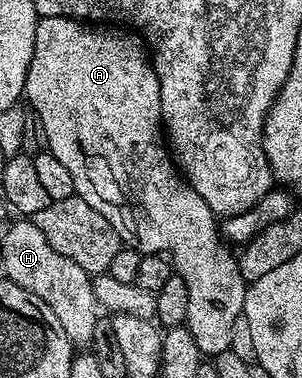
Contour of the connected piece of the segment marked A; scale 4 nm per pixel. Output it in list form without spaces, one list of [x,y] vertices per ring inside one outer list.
[[[39,17],[36,24],[36,40],[34,41],[32,60],[26,73],[24,98],[27,103],[30,101],[29,109],[39,118],[49,153],[54,154],[56,160],[60,160],[60,164],[64,164],[64,168],[68,168],[74,181],[75,195],[83,198],[88,204],[92,204],[92,208],[96,208],[96,212],[100,212],[100,216],[104,216],[104,220],[108,220],[108,224],[112,224],[112,228],[116,228],[116,232],[122,237],[122,241],[127,247],[137,250],[142,256],[147,254],[165,256],[173,273],[182,278],[184,284],[188,284],[188,316],[184,325],[192,332],[192,340],[196,340],[196,348],[200,348],[200,352],[204,356],[217,356],[229,350],[233,325],[236,324],[237,318],[242,316],[244,296],[248,284],[238,267],[238,258],[235,255],[230,255],[231,247],[224,241],[219,219],[212,212],[212,208],[208,208],[208,204],[204,204],[204,196],[200,196],[200,192],[193,190],[189,182],[182,177],[171,151],[164,141],[160,80],[154,71],[154,64],[145,41],[137,33],[126,28],[107,28],[105,25],[91,24],[77,18]]]

